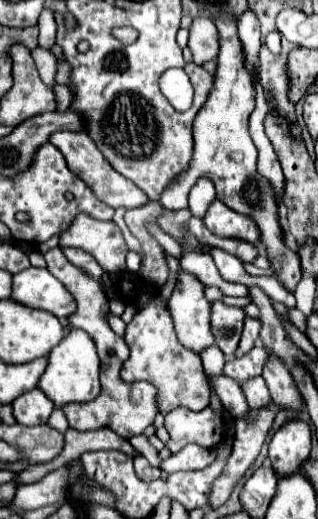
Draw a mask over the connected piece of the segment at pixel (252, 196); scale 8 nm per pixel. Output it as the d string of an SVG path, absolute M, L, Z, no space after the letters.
M215 23L219 37L221 37L221 49L217 57L217 73L215 73L215 85L209 93L209 99L205 107L197 113L197 119L193 123L193 139L195 139L195 151L189 167L179 173L161 193L159 203L171 211L188 208L189 191L197 183L197 179L207 177L213 181L217 189L217 199L225 203L229 209L249 215L257 227L259 227L259 243L267 249L267 259L271 261L271 269L275 271L275 277L287 291L295 291L297 283L301 281L301 261L299 253L285 243L281 215L279 215L279 203L275 201L275 193L267 179L257 173L257 147L253 145L253 139L249 135L249 115L253 111L253 71L249 71L243 63L243 53L237 37L237 27L233 23Z

